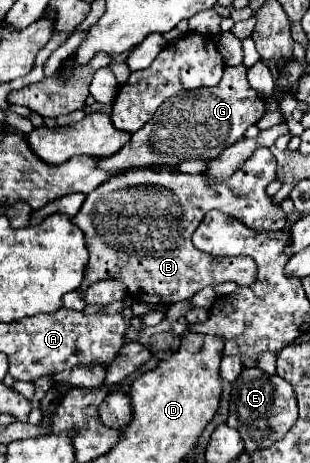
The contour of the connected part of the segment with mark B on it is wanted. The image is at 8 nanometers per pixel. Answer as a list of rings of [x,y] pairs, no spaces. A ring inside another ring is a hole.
[[[262,147],[226,181],[206,185],[206,179],[208,175],[204,173],[190,175],[180,171],[156,173],[152,169],[132,169],[108,179],[92,191],[72,219],[84,231],[90,251],[86,281],[120,279],[134,299],[162,305],[190,299],[200,289],[222,281],[252,285],[258,271],[252,257],[212,259],[212,255],[200,255],[192,245],[192,233],[212,205],[240,219],[254,231],[284,229],[288,223],[286,213],[280,203],[274,203],[266,193],[266,187],[276,179],[276,159],[270,149]]]

